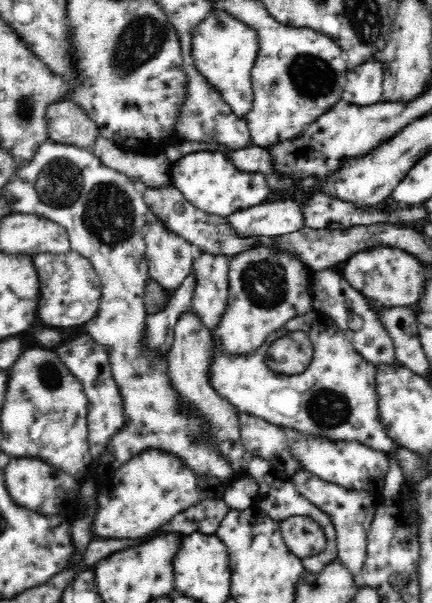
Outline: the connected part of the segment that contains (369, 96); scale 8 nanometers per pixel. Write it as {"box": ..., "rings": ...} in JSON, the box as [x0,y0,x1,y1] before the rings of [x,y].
{"box":[340,60,381,106],"rings":[[[377,60],[348,68],[347,81],[340,98],[350,105],[370,106],[381,97],[381,64]]]}

